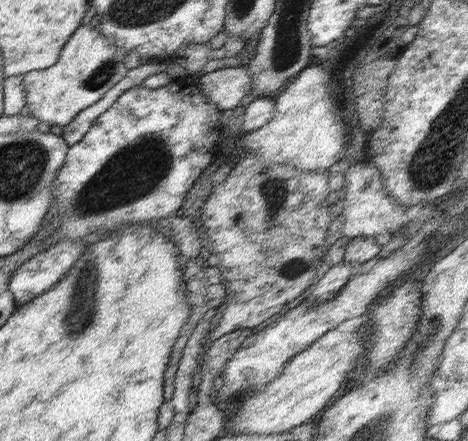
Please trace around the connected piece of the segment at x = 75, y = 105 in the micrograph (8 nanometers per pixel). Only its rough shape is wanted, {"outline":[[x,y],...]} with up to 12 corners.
{"outline":[[80,26],[23,75],[31,115],[70,124],[126,76],[125,48]]}

